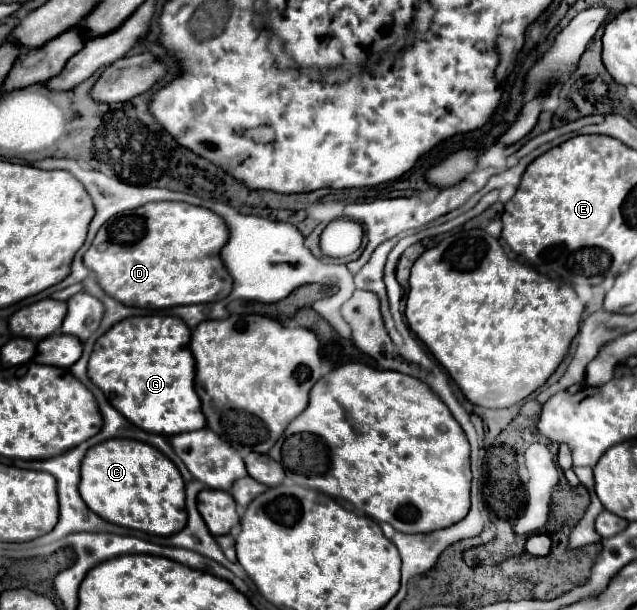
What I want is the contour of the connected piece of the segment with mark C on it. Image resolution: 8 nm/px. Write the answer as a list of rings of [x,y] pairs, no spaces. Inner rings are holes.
[[[129,438],[93,446],[81,464],[81,498],[103,520],[133,530],[171,536],[187,524],[185,482],[177,466],[157,448]]]

